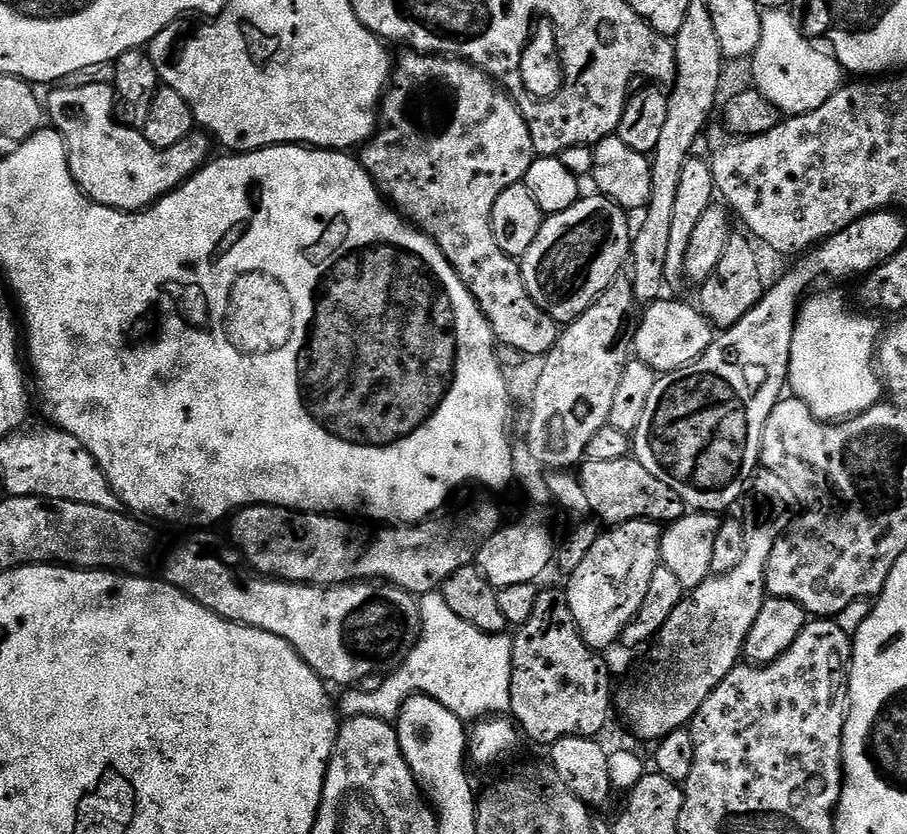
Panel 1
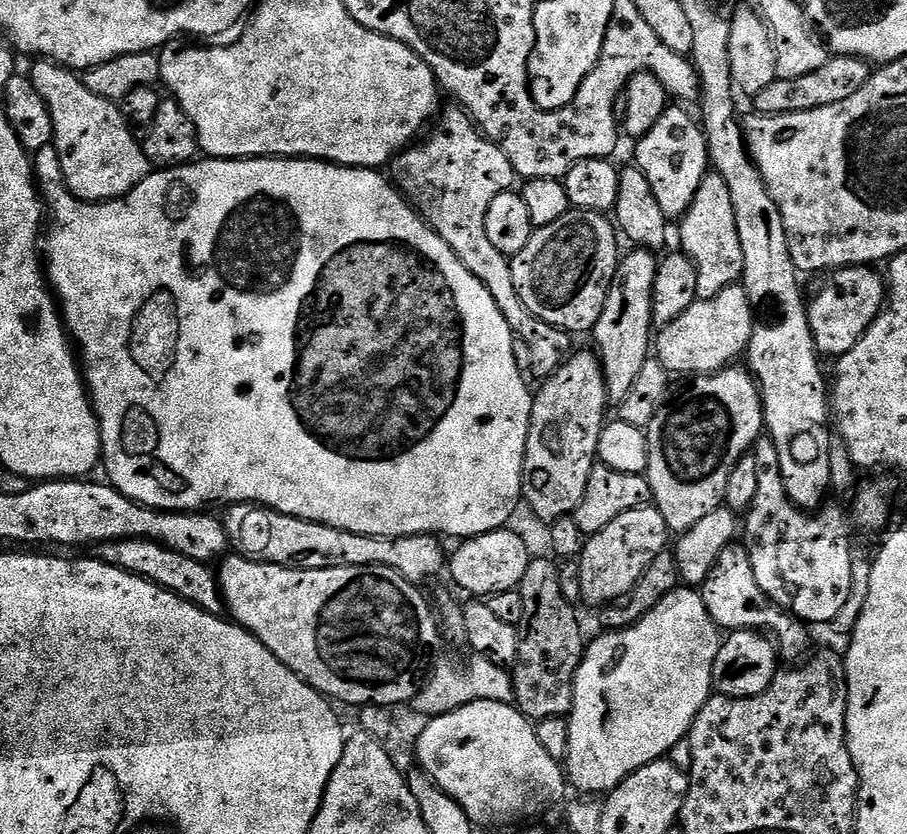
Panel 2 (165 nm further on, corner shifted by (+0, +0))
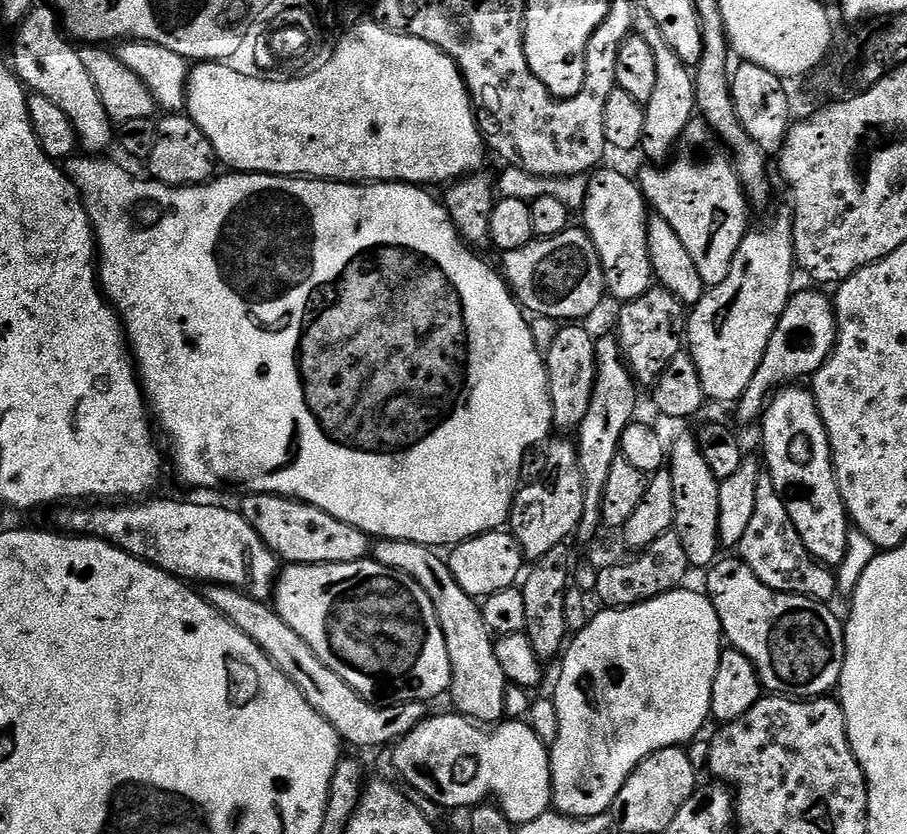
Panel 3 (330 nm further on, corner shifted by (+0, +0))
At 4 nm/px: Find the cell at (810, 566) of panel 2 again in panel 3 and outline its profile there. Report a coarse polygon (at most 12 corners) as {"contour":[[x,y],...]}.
{"contour":[[766,474],[738,556],[791,597],[831,601],[836,572],[802,546]]}

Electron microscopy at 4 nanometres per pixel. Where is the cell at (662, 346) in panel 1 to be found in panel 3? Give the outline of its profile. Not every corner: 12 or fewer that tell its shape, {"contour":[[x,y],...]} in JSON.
{"contour":[[792,218],[749,231],[686,320],[709,401],[742,398],[794,291]]}

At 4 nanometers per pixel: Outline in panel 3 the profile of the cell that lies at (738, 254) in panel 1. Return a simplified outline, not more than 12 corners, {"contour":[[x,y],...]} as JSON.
{"contour":[[694,118],[638,175],[708,288],[726,282],[750,205]]}

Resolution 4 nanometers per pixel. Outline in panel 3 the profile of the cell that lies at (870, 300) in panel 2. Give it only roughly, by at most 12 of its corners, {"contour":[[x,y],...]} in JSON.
{"contour":[[793,291],[736,420],[828,364],[836,309],[827,291]]}

